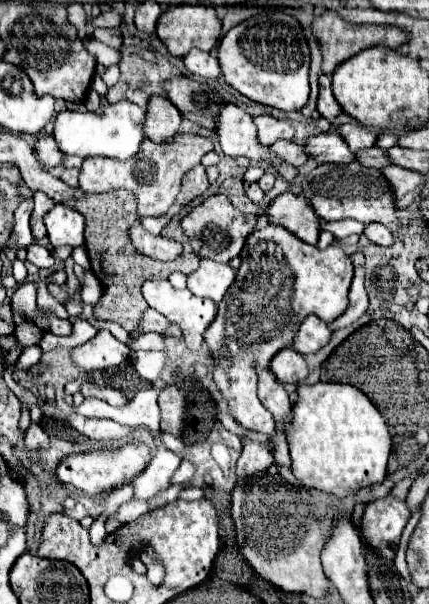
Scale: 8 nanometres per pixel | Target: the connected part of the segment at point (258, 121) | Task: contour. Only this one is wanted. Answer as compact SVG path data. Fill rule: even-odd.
M263 114L255 118L255 126L259 130L259 142L271 146L277 140L293 140L295 136L295 128L285 122L285 120L277 120L275 116Z

